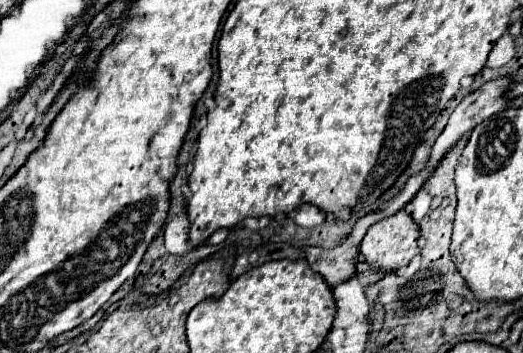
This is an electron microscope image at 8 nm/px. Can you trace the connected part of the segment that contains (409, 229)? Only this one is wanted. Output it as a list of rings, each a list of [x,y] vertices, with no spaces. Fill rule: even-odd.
[[[402,209],[398,213],[394,213],[392,217],[388,219],[382,219],[378,223],[374,223],[368,233],[364,235],[362,243],[360,243],[360,255],[362,259],[370,265],[370,267],[376,267],[380,271],[396,271],[400,267],[406,267],[414,255],[420,253],[420,247],[418,247],[418,225],[414,223],[414,219],[410,219],[410,215]]]

